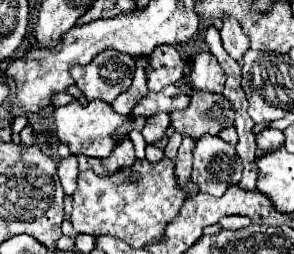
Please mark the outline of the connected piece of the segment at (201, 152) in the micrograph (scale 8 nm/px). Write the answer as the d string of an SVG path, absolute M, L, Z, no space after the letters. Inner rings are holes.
M201 136L193 148L193 182L197 188L211 196L223 196L225 190L241 180L241 158L235 146L223 142L219 136Z

